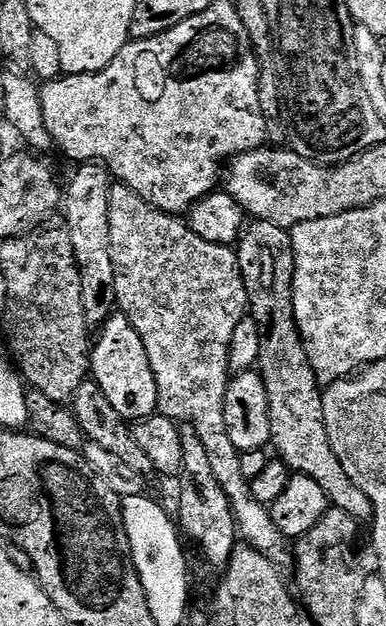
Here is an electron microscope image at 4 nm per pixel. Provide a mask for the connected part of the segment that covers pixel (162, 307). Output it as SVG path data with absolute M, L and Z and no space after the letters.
M121 184L111 185L110 188L108 228L112 228L112 264L116 268L116 292L114 293L116 306L130 321L132 328L136 328L136 332L140 332L140 340L144 340L144 352L148 352L148 364L152 364L152 376L156 376L157 413L163 414L165 418L170 418L173 422L191 426L196 432L196 436L200 436L200 440L204 443L204 449L208 451L208 461L210 467L212 467L212 473L216 475L220 488L224 488L224 496L228 496L228 504L234 513L234 524L238 527L239 539L245 545L256 548L256 552L268 556L268 560L272 560L274 566L286 568L286 565L288 565L289 567L292 562L292 554L289 549L286 551L287 539L282 536L280 529L276 528L276 524L273 523L273 516L268 507L260 504L260 500L256 500L256 496L252 496L250 479L244 476L244 471L240 468L242 454L239 453L236 445L232 444L231 437L228 436L228 427L225 424L225 394L232 379L230 361L228 360L228 352L232 344L232 332L236 332L236 324L240 324L240 320L247 317L248 314L248 292L244 288L244 276L240 272L237 253L229 246L208 244L208 240L200 240L200 236L196 236L196 232L192 232L189 225L181 217L165 214L163 210L157 210L152 204L148 204L140 196L136 196L136 192L132 192L132 188Z

